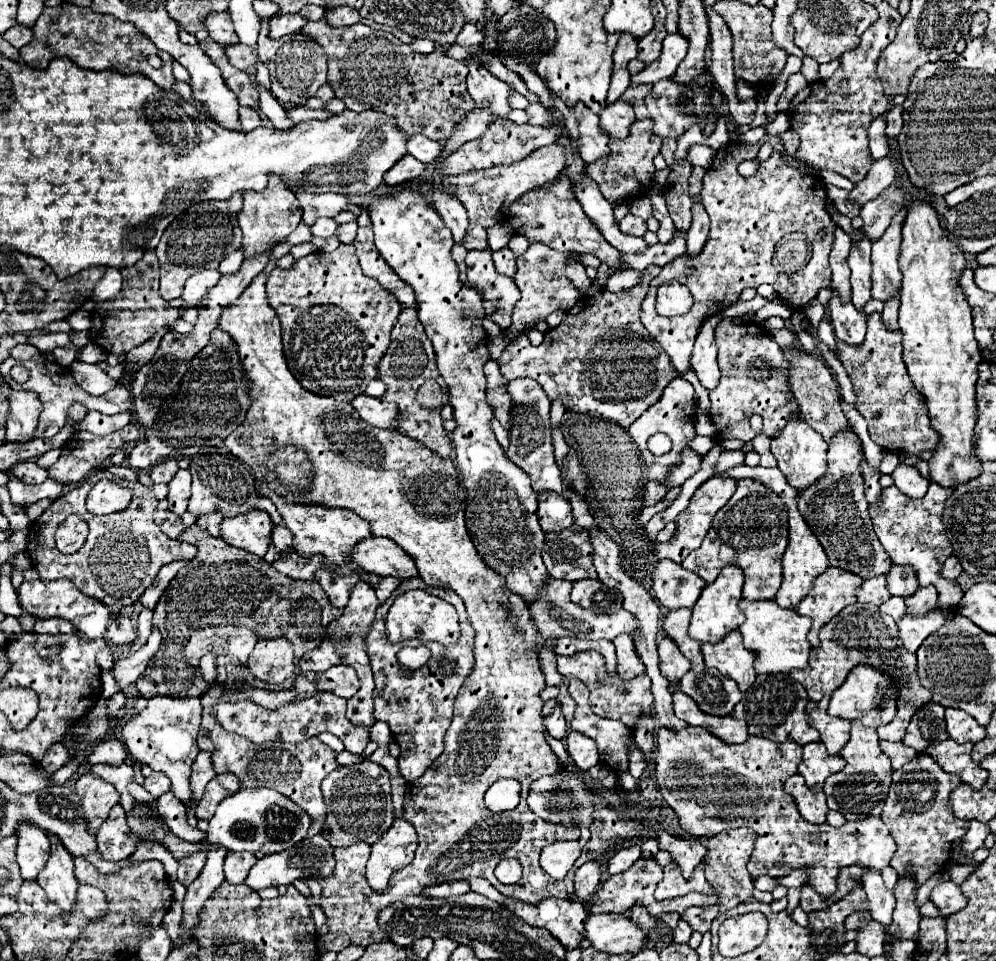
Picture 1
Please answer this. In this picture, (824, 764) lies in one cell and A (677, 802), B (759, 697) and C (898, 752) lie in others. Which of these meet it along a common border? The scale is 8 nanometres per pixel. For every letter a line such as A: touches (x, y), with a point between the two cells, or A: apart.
A: touches (801, 759)
B: touches (811, 741)
C: apart

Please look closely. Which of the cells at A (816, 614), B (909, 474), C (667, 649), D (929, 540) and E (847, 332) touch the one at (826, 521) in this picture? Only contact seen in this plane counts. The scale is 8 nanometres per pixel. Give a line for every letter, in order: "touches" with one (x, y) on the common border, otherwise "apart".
A: touches (848, 570)
B: apart
C: apart
D: touches (878, 537)
E: apart

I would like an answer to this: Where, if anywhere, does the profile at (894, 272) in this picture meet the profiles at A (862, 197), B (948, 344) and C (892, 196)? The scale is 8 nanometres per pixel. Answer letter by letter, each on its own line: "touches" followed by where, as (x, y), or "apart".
A: apart
B: touches (900, 250)
C: touches (887, 226)

